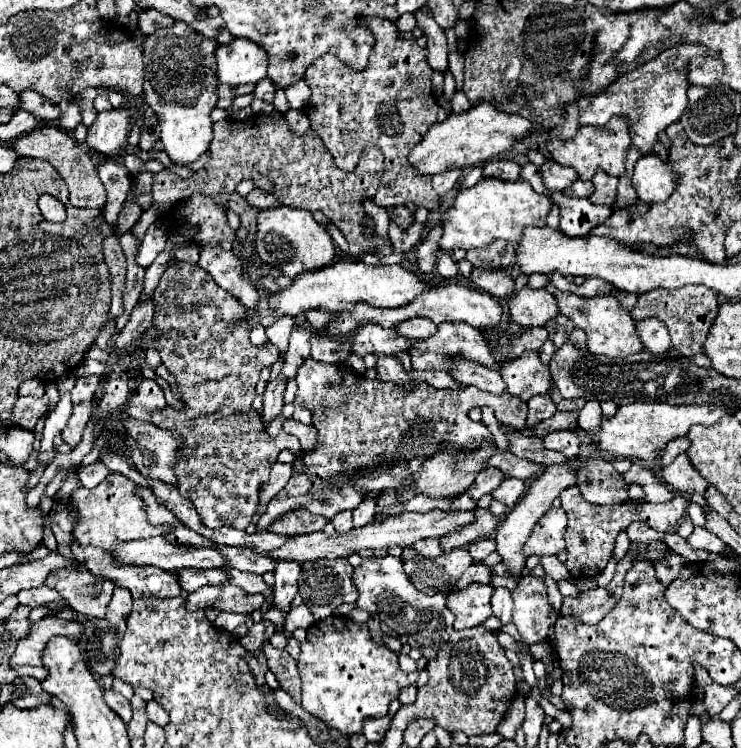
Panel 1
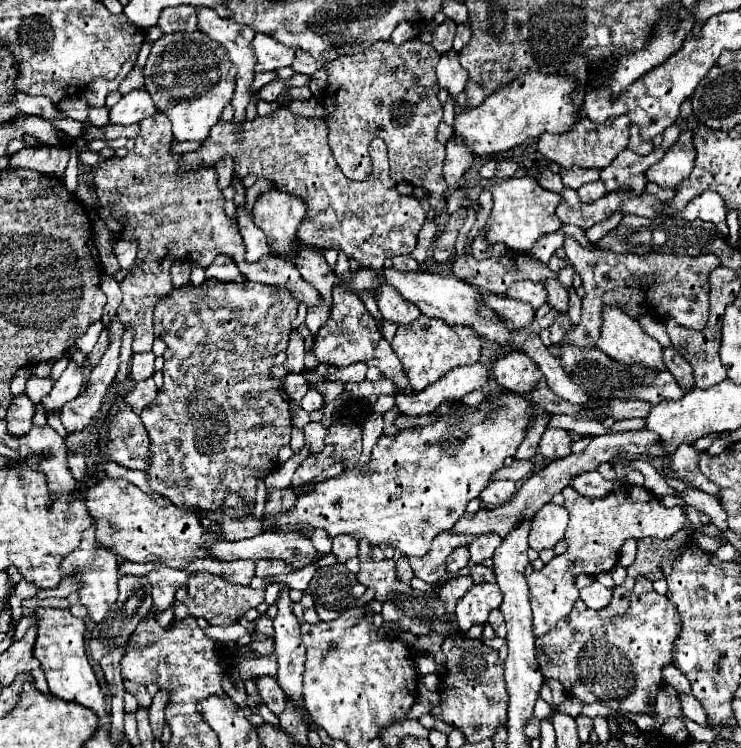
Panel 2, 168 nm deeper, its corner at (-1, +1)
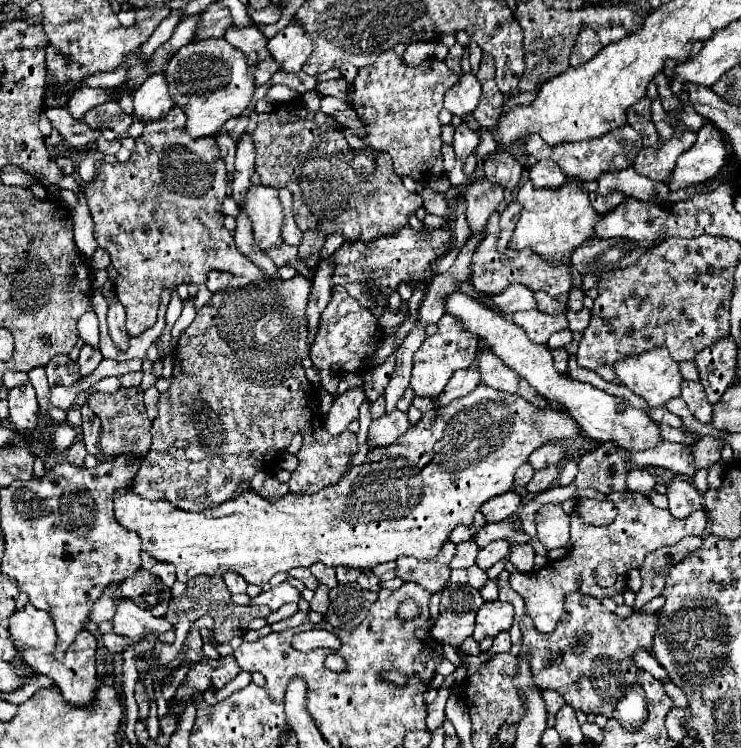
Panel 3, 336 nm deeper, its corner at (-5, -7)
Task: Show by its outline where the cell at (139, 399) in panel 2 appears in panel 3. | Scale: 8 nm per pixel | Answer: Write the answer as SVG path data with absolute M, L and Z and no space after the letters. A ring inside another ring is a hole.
M150 387L144 391L144 405L146 405L146 413L150 419L156 417L156 401L158 401L158 389L156 387Z

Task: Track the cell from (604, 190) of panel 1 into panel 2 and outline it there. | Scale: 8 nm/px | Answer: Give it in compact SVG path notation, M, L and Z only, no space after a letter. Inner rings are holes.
M674 123L670 129L666 129L662 133L662 145L656 147L650 155L642 157L630 149L624 149L606 169L602 169L600 177L606 183L606 189L618 189L620 185L630 185L634 189L634 193L642 193L646 189L646 169L652 167L654 163L658 163L664 153L674 145L674 141L678 141L680 135L680 127Z

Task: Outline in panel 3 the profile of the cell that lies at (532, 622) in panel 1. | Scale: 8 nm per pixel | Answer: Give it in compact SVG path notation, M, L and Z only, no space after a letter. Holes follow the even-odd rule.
M586 489L580 495L594 497L594 499L610 499L618 509L616 519L606 527L596 527L596 525L584 523L580 519L580 515L574 511L570 515L572 517L570 519L572 549L568 551L568 555L558 561L550 561L542 569L510 575L512 589L522 595L522 599L526 603L526 611L532 617L532 621L540 633L552 633L558 627L560 617L564 613L566 595L578 591L578 593L590 593L592 597L600 599L600 597L612 597L616 593L622 593L626 589L626 573L634 567L640 567L644 557L650 551L660 549L664 545L676 545L686 535L704 535L704 529L706 529L704 511L694 511L686 519L676 519L670 515L668 509L654 507L650 503L650 499L640 493L626 491L626 493L614 493L614 495L600 495L596 491ZM602 561L614 563L616 571L618 571L616 583L606 589L602 589L594 577L594 571L596 571L598 563L602 563Z

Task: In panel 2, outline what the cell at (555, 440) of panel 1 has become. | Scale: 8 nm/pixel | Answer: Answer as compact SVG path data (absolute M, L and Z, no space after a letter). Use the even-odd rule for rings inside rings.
M548 427L542 435L542 439L540 439L538 451L540 451L542 457L552 459L552 461L570 455L570 435L568 435L568 431Z

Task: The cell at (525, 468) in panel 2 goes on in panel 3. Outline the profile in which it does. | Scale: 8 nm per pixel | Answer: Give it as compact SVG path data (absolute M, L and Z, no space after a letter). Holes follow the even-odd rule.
M546 467L546 469L538 469L534 471L532 481L526 485L528 495L538 495L542 491L546 491L550 485L556 485L556 477L558 477L558 467Z

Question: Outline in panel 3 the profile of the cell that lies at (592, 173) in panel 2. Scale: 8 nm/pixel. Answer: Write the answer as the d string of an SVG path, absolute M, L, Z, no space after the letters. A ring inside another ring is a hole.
M632 167L630 169L620 169L618 173L602 173L602 177L596 179L598 189L596 193L612 193L612 191L620 191L624 195L632 195L644 201L654 201L654 197L662 197L666 201L672 199L672 193L668 189L668 181L652 181L644 175L638 175Z

